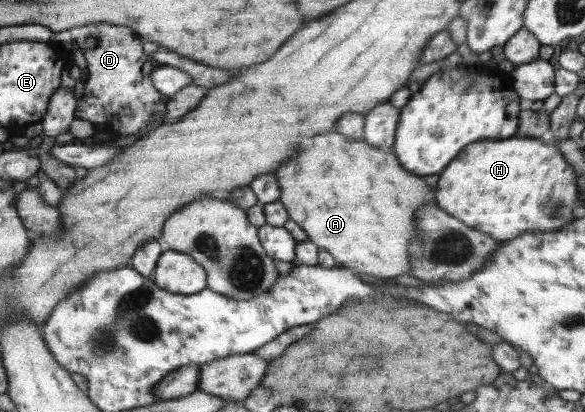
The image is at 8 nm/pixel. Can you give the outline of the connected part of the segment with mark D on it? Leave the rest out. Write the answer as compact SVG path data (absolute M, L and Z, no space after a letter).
M98 22L83 26L75 26L69 29L69 34L73 36L75 45L83 51L87 60L86 72L88 74L82 97L76 102L76 118L89 121L95 126L97 131L109 132L112 135L123 134L133 135L140 133L143 129L153 125L156 118L162 118L167 114L167 100L160 90L153 83L147 80L141 72L143 62L151 60L144 50L144 42L128 26L114 25L108 22Z

